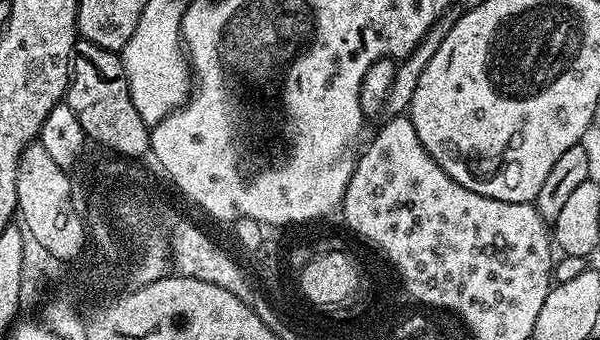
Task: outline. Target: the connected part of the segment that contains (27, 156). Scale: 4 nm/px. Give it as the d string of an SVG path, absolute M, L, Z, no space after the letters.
M40 143L28 145L23 151L19 163L19 179L17 180L17 213L24 232L32 240L38 241L58 262L80 258L82 250L86 246L86 224L84 216L73 206L73 185L69 182L70 174L43 151Z

